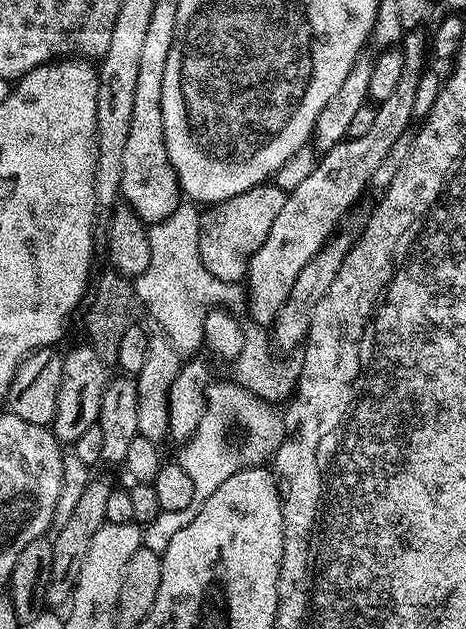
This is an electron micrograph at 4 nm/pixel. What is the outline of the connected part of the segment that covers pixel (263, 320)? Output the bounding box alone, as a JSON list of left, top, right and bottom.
[245,29,429,328]

